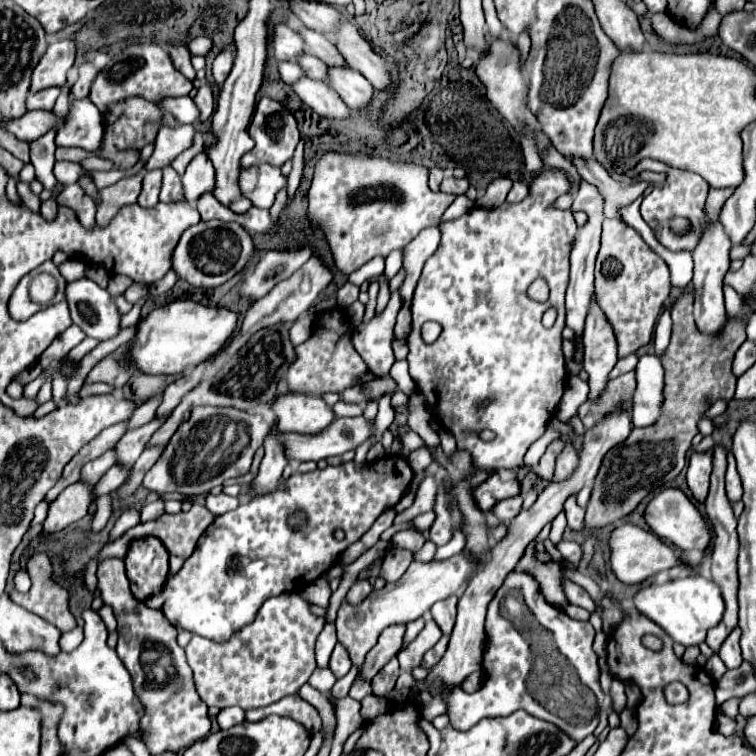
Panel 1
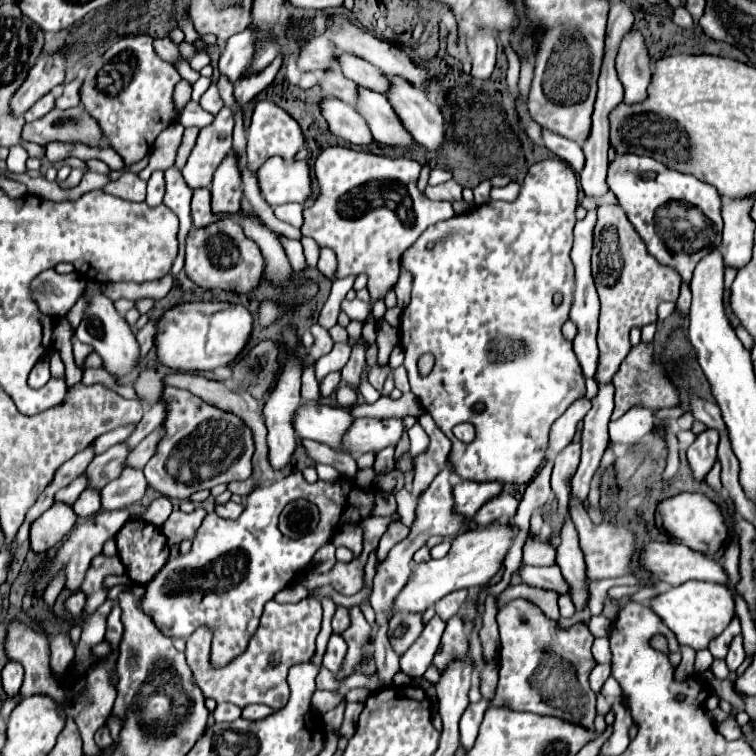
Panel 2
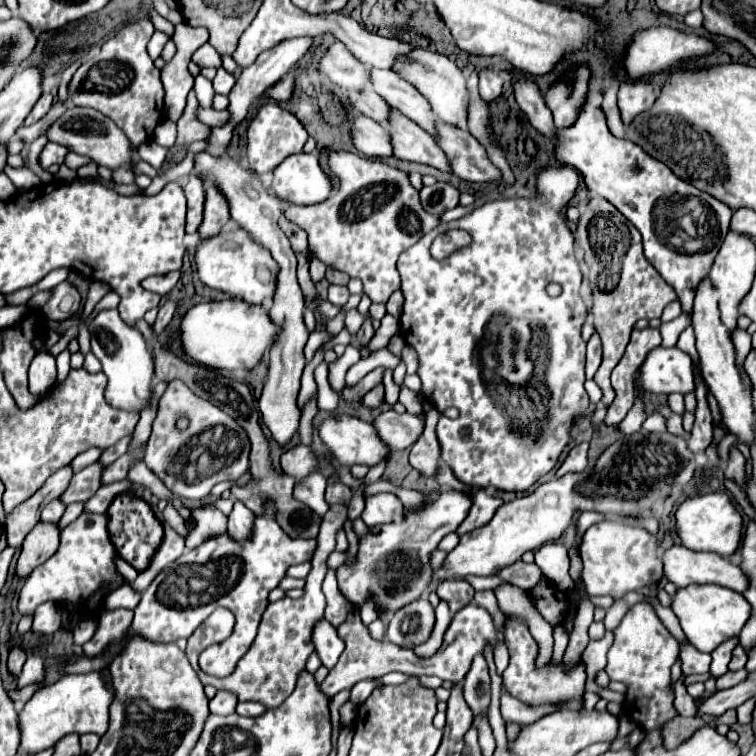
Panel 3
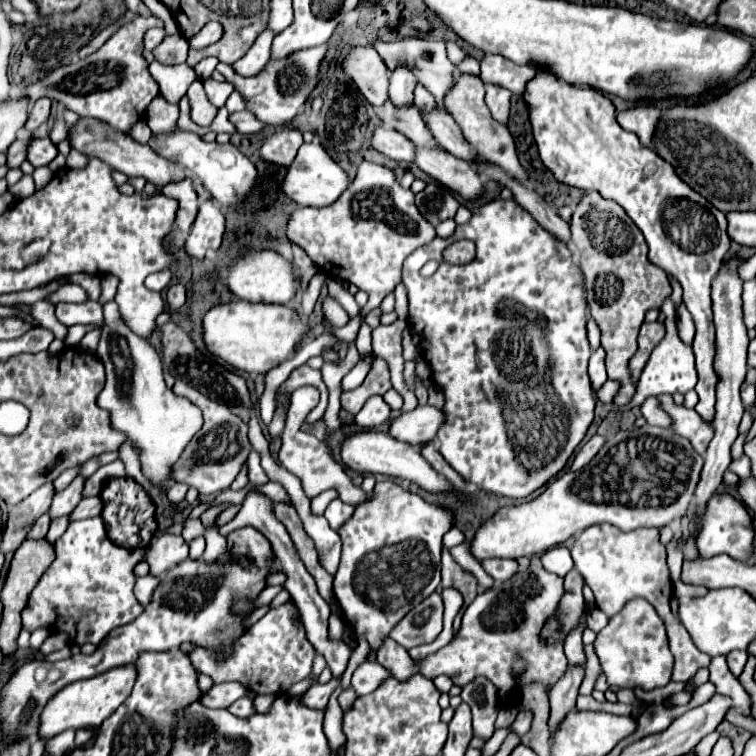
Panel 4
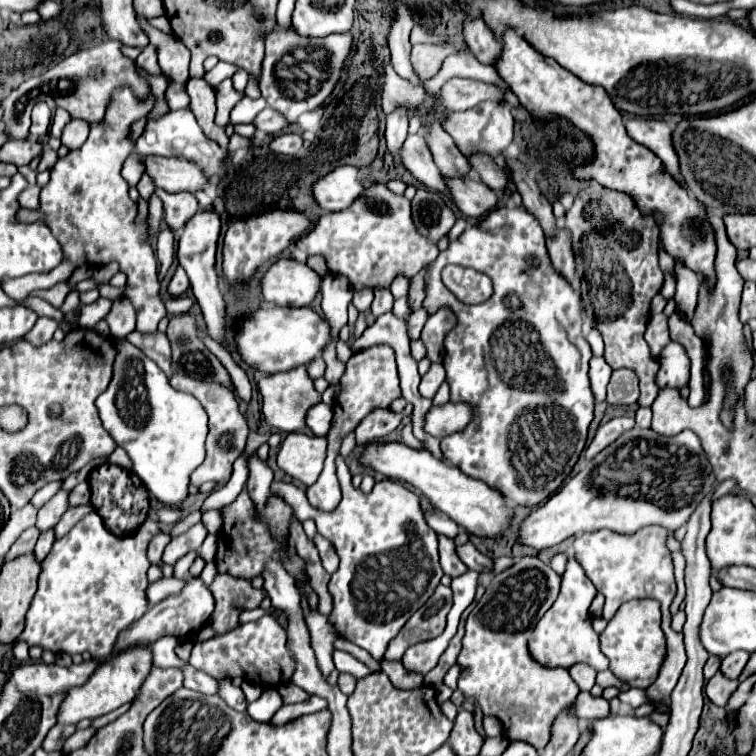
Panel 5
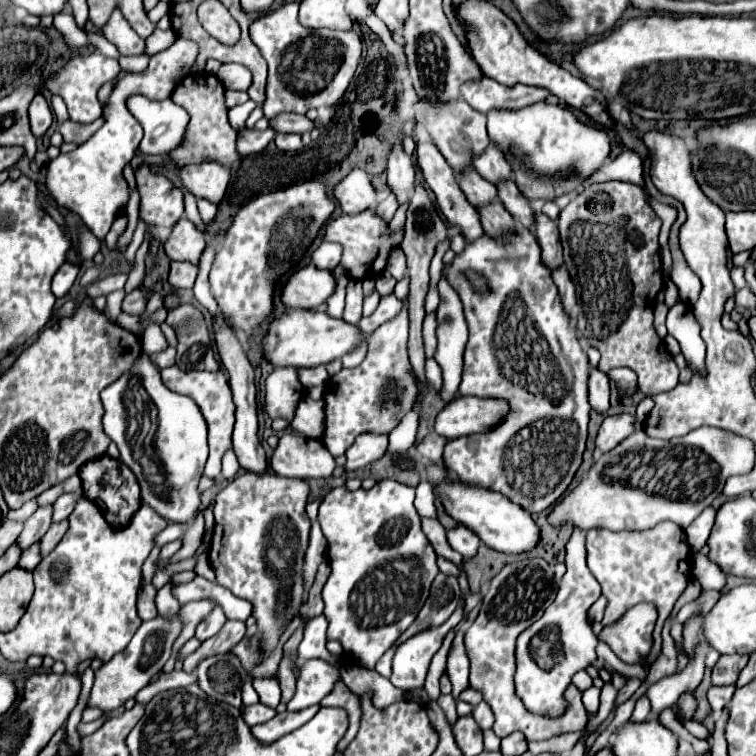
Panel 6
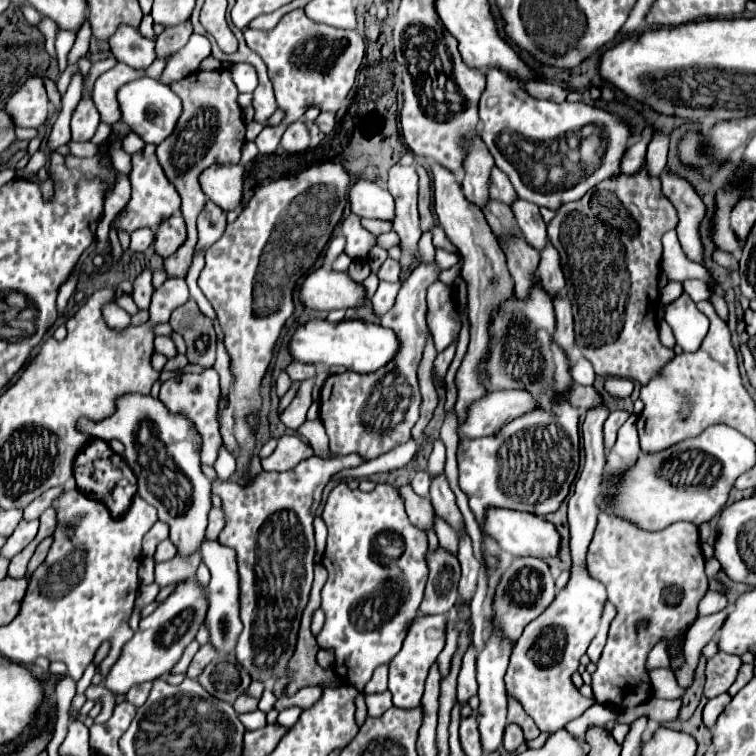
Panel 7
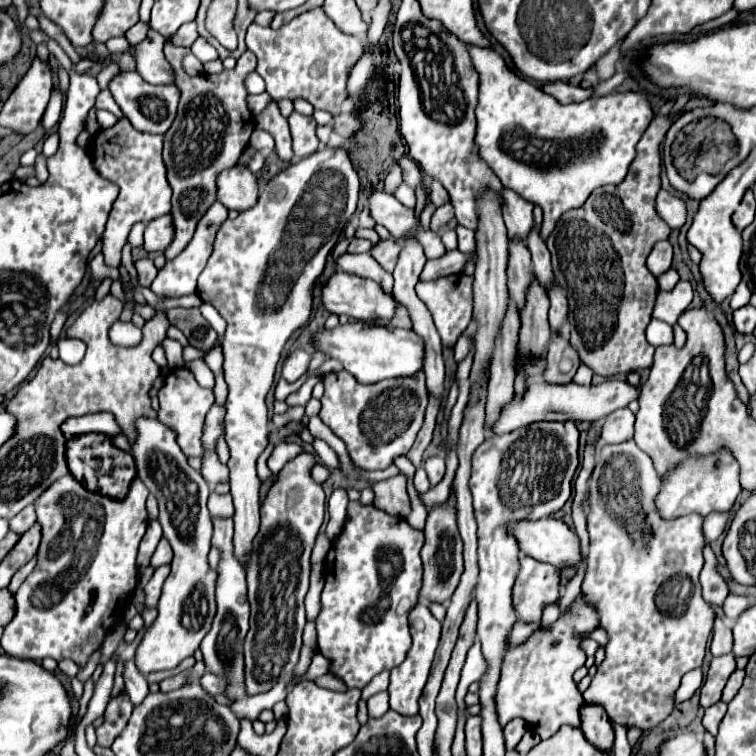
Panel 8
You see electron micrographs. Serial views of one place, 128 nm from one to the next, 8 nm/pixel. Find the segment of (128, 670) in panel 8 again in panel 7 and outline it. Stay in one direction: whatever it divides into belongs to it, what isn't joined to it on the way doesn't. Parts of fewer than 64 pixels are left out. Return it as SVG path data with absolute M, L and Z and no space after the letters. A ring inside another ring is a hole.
M142 682L142 684L136 684L132 686L132 690L128 690L124 696L120 696L120 700L128 700L132 702L134 706L142 706L150 694L150 688L152 688L152 682Z

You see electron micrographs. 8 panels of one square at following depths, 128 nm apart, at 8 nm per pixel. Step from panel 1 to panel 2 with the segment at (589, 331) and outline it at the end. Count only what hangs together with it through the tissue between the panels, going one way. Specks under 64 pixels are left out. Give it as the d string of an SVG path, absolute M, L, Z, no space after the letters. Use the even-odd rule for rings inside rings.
M598 386L598 396L592 400L592 410L584 418L582 430L582 460L572 478L572 496L586 502L590 480L596 474L602 454L608 448L608 422L614 410L614 386Z

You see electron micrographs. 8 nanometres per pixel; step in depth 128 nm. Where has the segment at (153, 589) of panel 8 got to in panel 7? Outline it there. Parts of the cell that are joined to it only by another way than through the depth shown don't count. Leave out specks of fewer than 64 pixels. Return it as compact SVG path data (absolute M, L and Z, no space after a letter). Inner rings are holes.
M192 554L186 560L176 556L168 562L160 562L160 564L156 564L156 580L154 582L160 588L166 588L168 584L174 584L182 578L192 578L196 574L198 564L200 564L200 554Z

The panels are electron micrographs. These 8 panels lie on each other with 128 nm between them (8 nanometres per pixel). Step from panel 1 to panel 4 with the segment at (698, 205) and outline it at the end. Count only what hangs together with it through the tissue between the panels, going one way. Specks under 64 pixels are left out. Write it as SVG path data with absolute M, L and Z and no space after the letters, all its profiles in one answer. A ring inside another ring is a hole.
M536 68L536 76L526 84L524 102L530 110L530 124L532 124L534 140L538 144L544 166L550 168L554 176L564 184L570 184L582 190L596 190L604 198L612 198L614 202L618 202L626 210L626 214L636 222L636 226L642 230L646 244L650 248L648 258L680 282L684 290L684 302L696 324L696 338L692 342L694 356L696 356L696 370L698 370L696 392L700 396L700 402L696 404L696 412L704 420L712 422L714 402L716 402L714 388L716 388L718 376L714 374L716 346L714 346L710 282L714 280L714 274L718 274L718 266L722 266L722 258L728 254L728 248L730 248L724 214L718 208L710 206L710 202L706 202L706 198L694 192L686 182L682 182L678 174L674 172L674 168L656 150L642 146L634 134L622 130L620 124L616 122L614 104L602 92L594 88L580 88L580 86L562 82L556 78L552 70Z

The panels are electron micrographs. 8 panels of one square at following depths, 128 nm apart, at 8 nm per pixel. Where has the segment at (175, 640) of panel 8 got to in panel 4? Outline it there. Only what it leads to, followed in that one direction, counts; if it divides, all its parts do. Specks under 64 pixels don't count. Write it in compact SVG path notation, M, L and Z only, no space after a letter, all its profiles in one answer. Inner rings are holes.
M114 300L104 306L104 326L98 344L98 358L106 368L106 386L98 396L98 406L108 410L114 430L126 434L140 454L142 474L162 492L174 484L174 462L182 456L182 450L202 428L202 412L188 398L176 396L164 382L162 360L146 338L136 336L118 314ZM134 664L116 666L104 674L98 674L88 680L78 680L64 690L60 690L44 708L42 712L42 724L40 724L40 736L52 738L66 728L84 728L84 726L100 726L114 710L130 696L130 690L134 688Z

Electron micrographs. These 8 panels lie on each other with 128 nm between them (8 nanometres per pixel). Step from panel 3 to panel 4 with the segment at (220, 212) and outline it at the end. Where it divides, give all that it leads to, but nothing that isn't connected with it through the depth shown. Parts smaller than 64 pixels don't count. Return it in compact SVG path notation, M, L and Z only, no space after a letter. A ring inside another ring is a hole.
M208 200L200 206L196 222L192 224L190 236L184 244L184 250L190 258L206 258L208 250L218 250L224 234L224 214L220 208Z

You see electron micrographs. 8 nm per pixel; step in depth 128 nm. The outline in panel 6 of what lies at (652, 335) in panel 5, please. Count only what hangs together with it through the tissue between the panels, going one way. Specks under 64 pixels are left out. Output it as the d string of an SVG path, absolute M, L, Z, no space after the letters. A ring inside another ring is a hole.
M662 302L662 304L658 304L658 306L656 306L656 310L654 310L654 328L656 328L656 332L658 332L658 336L660 336L660 338L664 338L664 336L666 336L666 326L664 326L666 314L668 314L668 306L666 306L664 302Z

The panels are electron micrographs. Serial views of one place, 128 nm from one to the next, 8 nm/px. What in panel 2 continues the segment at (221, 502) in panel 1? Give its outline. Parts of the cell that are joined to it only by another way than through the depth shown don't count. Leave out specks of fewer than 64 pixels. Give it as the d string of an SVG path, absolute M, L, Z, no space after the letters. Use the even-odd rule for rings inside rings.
M226 502L224 506L216 506L216 514L222 516L222 518L226 518L226 520L238 518L242 514L242 510L244 510L244 506L236 504L236 502Z

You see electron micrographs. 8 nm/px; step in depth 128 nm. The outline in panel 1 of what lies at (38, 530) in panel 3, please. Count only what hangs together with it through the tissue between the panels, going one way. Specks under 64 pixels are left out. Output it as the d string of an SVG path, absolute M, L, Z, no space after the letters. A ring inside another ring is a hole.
M76 482L60 492L60 496L50 504L48 516L42 524L44 534L56 534L58 530L68 528L88 514L92 502L92 486Z

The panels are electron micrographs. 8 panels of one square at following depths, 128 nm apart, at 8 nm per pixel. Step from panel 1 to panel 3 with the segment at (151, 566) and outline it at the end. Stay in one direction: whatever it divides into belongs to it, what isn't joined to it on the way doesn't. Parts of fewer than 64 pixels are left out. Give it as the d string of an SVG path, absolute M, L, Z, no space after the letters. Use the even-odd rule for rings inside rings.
M134 492L118 494L114 498L114 502L110 504L110 508L108 508L108 532L110 532L110 540L112 540L118 556L124 558L138 572L146 568L146 564L150 562L150 558L158 550L158 546L162 542L162 534L164 534L162 524L154 516L154 512L148 506L148 502L144 502Z

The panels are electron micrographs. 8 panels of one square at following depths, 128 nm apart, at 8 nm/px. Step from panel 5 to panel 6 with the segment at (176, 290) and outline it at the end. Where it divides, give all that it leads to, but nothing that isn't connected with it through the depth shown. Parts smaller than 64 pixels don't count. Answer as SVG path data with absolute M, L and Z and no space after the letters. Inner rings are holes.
M170 262L170 284L174 288L192 288L198 268L190 262Z

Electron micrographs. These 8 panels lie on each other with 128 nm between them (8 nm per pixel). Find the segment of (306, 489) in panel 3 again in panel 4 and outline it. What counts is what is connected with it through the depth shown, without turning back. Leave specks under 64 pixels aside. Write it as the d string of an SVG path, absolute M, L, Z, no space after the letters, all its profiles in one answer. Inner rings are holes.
M336 498L327 506L324 517L328 520L330 527L334 531L338 531L338 528L352 516L354 510L354 506L346 504L339 498Z

